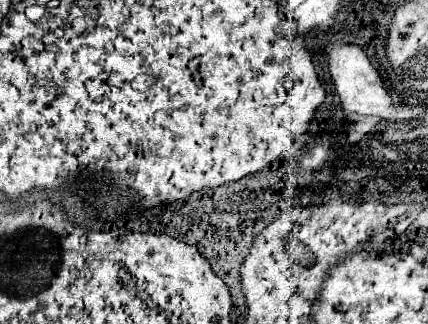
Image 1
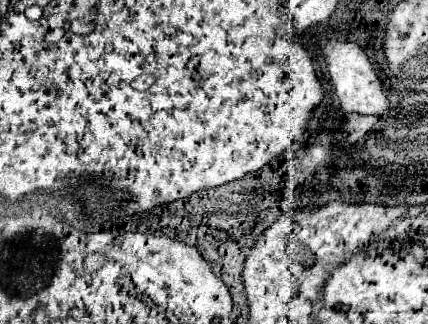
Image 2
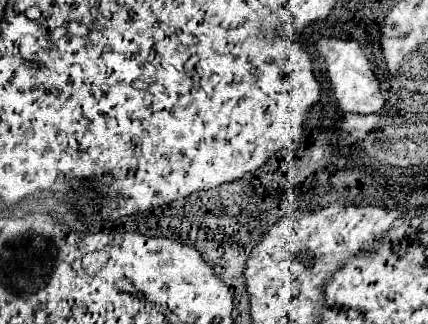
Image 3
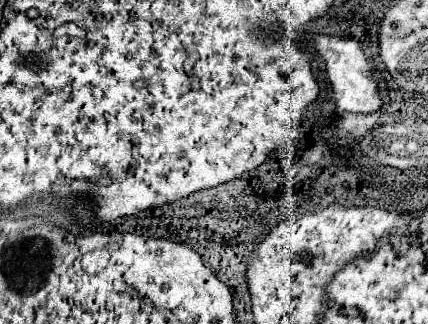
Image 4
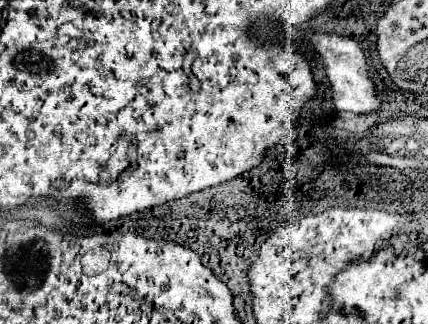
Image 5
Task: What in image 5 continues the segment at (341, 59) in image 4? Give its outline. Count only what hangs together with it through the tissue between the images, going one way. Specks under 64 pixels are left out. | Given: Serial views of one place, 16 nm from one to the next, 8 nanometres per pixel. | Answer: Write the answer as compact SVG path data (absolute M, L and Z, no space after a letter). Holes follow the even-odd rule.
M312 34L312 46L318 50L320 56L324 56L326 74L330 80L330 86L334 88L334 106L338 112L354 112L354 114L370 114L378 110L380 98L376 94L376 84L370 78L366 56L360 50L358 42L352 38L344 38L338 34Z

